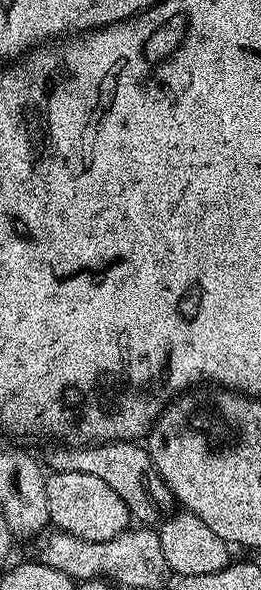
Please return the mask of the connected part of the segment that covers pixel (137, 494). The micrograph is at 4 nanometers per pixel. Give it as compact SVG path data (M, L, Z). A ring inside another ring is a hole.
M105 441L103 445L83 445L81 447L54 447L47 455L45 464L55 473L84 471L84 475L96 475L104 479L128 507L131 518L146 527L154 527L171 516L176 509L176 498L166 481L155 467L149 448L133 441Z

